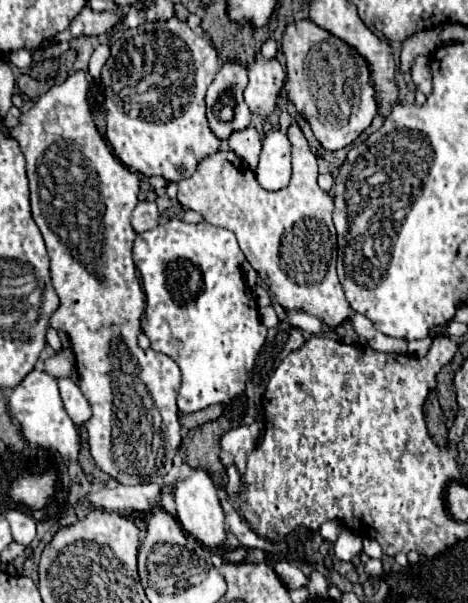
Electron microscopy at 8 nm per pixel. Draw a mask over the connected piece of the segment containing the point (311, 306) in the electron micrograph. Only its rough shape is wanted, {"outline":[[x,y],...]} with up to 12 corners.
{"outline":[[297,124],[289,186],[219,150],[177,200],[233,230],[285,310],[349,318],[333,198]]}

